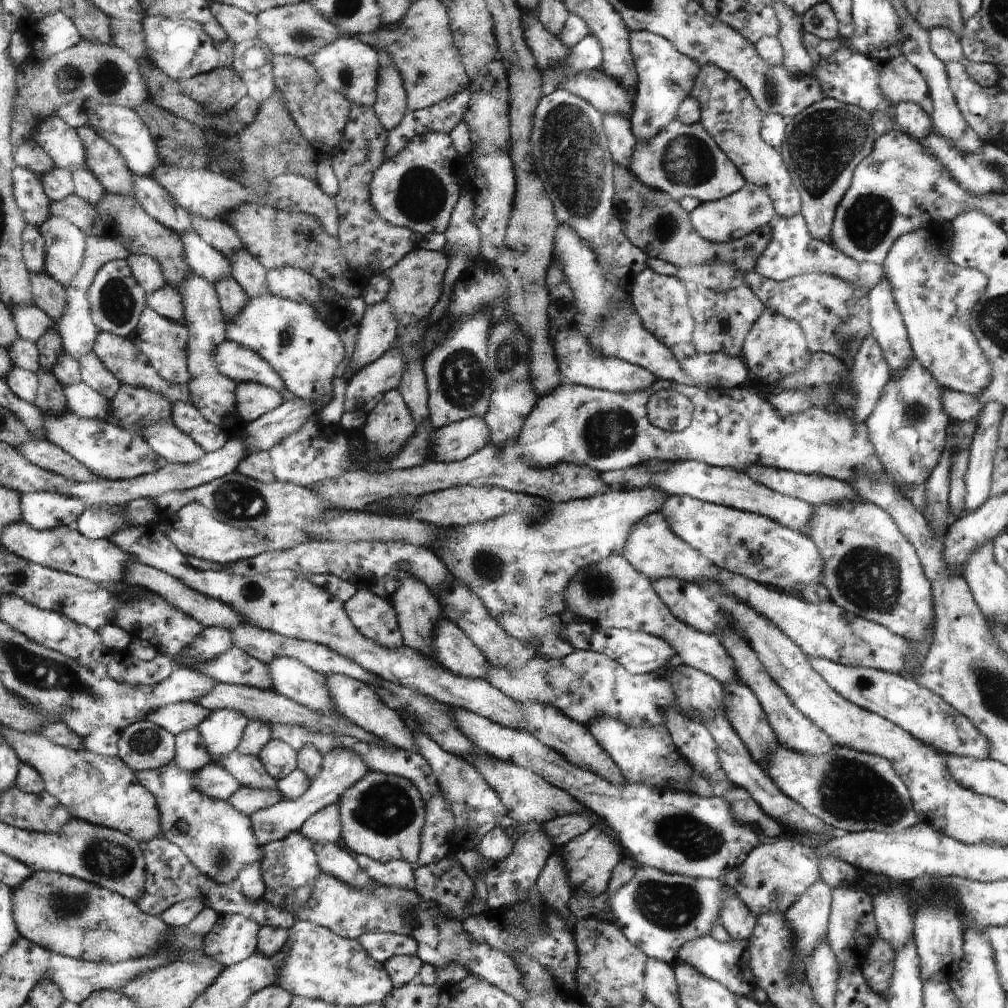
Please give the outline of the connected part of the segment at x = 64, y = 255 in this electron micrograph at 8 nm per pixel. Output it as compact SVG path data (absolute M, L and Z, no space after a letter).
M50 218L42 234L48 242L48 272L68 284L84 267L89 236L66 218Z

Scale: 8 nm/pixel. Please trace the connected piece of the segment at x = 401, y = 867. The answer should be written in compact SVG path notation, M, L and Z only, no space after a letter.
M365 855L356 856L356 860L360 864L360 869L378 883L388 887L415 888L414 866L408 862L395 859L384 863L374 861Z

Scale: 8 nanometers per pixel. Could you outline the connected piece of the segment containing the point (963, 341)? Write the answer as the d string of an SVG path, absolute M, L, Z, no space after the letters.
M922 223L918 231L894 242L882 264L885 278L893 287L893 298L905 322L913 358L946 389L976 398L993 380L993 364L982 351L969 322L976 302L985 293L988 279L975 269L958 269L941 252L942 241L935 240Z

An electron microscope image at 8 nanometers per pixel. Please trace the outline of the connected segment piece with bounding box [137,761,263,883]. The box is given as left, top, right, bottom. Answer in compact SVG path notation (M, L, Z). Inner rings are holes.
M175 761L162 769L141 771L137 773L137 778L158 798L161 807L163 835L180 846L193 860L194 865L201 868L204 875L214 878L220 883L232 883L239 879L239 875L247 865L261 861L263 853L249 816L238 810L232 802L210 797L198 790L195 785L196 772L183 769Z

